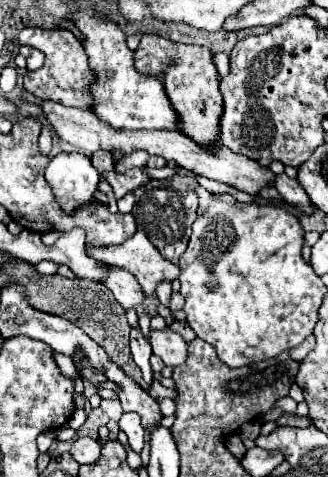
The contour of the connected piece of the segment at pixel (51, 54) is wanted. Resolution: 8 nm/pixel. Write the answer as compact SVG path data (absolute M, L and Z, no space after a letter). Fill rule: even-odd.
M25 28L17 39L19 46L34 46L46 54L46 62L40 70L24 74L24 90L42 98L54 100L64 106L78 106L88 110L92 106L92 98L88 94L88 86L92 82L92 72L88 66L88 56L82 50L80 40L70 30L42 30L42 28Z

